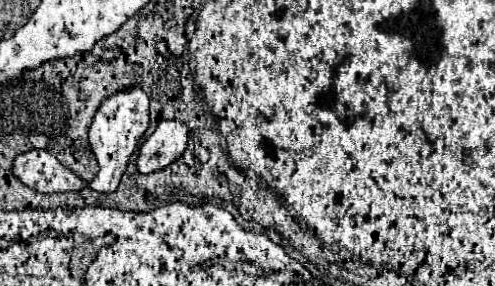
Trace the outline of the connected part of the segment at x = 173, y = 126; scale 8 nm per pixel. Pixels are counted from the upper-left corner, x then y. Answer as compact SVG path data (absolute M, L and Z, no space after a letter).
M176 119L160 121L156 131L140 145L136 155L138 173L154 173L184 155L190 141L190 129Z

